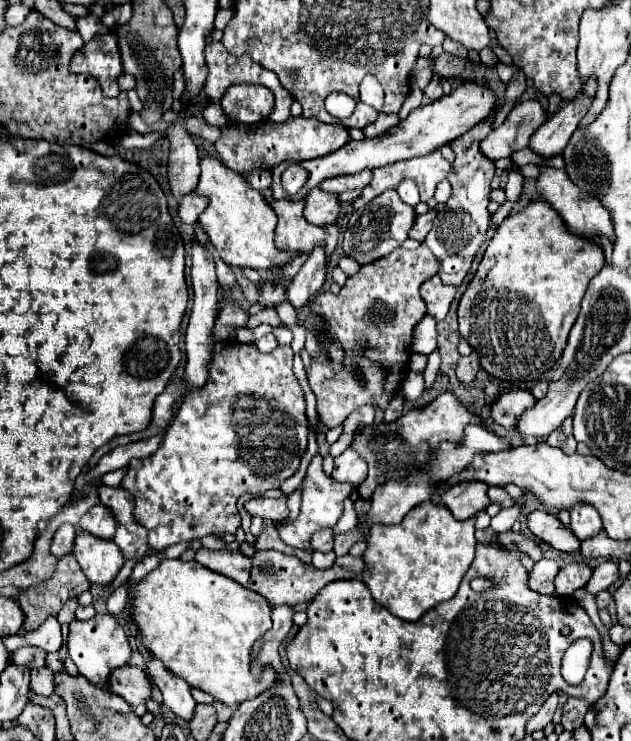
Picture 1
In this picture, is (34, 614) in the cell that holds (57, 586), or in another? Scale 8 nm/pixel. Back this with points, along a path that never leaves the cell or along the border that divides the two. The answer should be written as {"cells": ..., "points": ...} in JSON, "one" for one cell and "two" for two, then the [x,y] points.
{"cells":"one","points":[[47,603]]}

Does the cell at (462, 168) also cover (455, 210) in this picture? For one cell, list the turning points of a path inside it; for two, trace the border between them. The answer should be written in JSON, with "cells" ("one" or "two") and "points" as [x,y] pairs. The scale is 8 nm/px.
{"cells":"one","points":[[456,189]]}

